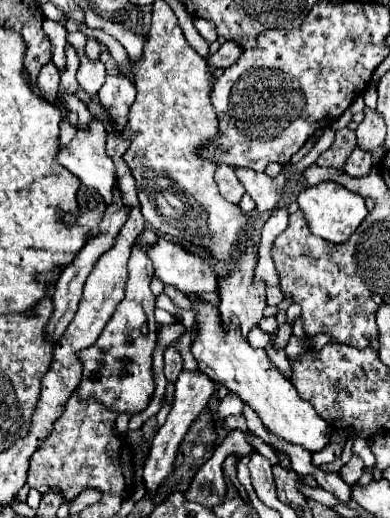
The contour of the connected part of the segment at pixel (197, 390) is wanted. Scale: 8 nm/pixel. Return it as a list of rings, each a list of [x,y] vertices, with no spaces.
[[[185,369],[181,371],[181,375],[177,379],[177,385],[175,385],[175,403],[173,403],[173,409],[167,415],[165,425],[157,431],[157,435],[153,439],[153,447],[151,447],[149,455],[147,455],[145,469],[143,469],[143,481],[145,481],[147,491],[155,491],[159,487],[159,483],[171,473],[173,463],[175,463],[175,455],[177,455],[177,449],[179,449],[179,443],[183,441],[183,437],[185,437],[189,425],[193,423],[193,419],[207,405],[207,401],[213,395],[213,391],[215,391],[215,381],[211,381],[205,373],[185,371]]]

